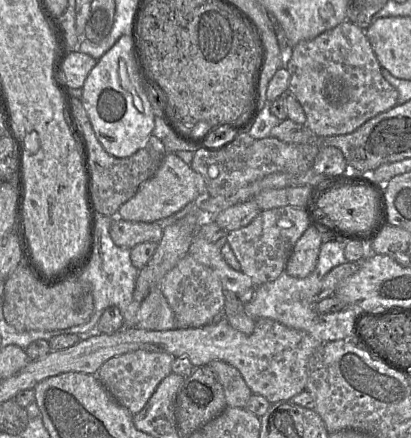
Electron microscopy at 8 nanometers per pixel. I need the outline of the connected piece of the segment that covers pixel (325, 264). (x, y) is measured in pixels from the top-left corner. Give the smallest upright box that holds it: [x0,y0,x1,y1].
[244,241,361,342]

